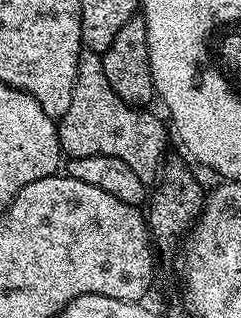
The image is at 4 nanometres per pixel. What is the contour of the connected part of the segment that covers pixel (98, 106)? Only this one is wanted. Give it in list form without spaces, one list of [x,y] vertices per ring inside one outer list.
[[[83,52],[78,57],[72,104],[68,104],[68,112],[64,112],[64,116],[56,122],[58,144],[67,159],[80,156],[116,156],[116,160],[124,160],[124,164],[128,164],[128,168],[132,168],[132,172],[136,172],[142,182],[153,183],[167,157],[167,127],[164,122],[162,127],[161,120],[156,115],[149,114],[150,112],[149,109],[138,109],[120,100],[120,96],[112,92],[108,76],[104,76],[102,55]]]

